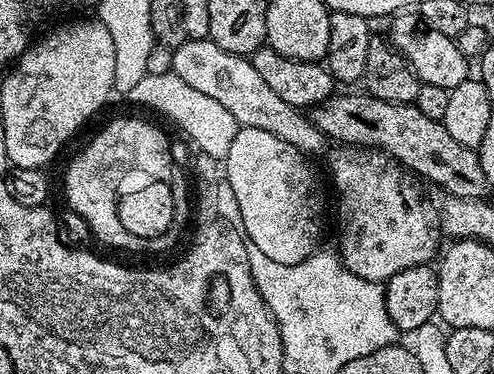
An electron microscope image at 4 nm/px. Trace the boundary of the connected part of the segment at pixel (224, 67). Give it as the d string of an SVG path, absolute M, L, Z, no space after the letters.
M210 37L205 39L186 39L182 45L173 50L172 72L181 77L187 85L213 97L213 101L225 105L229 113L239 122L240 127L265 129L265 133L273 133L281 137L281 141L289 141L299 151L312 153L319 151L325 144L325 136L315 128L314 123L300 108L289 105L289 101L281 101L267 82L253 69L250 58L245 55L234 55L221 45L214 43Z

